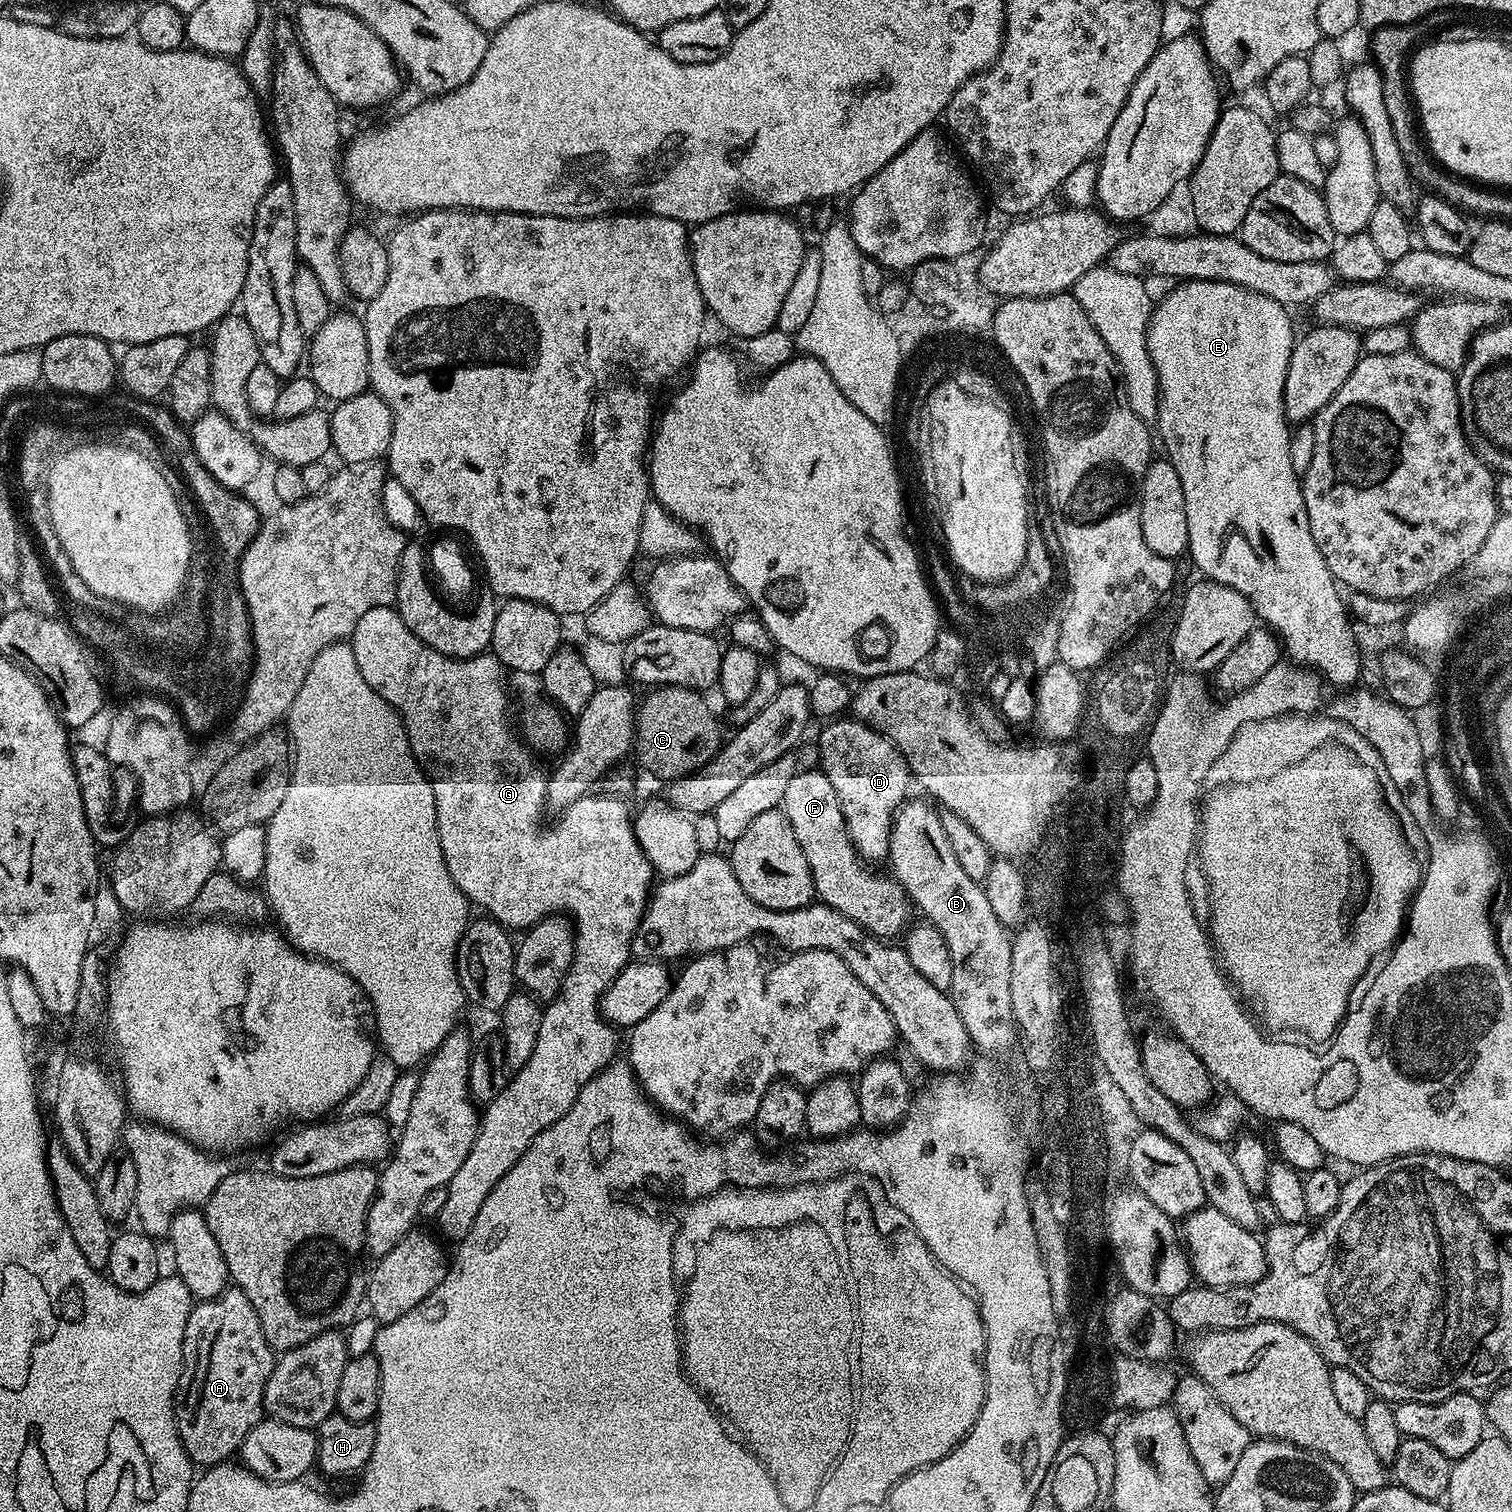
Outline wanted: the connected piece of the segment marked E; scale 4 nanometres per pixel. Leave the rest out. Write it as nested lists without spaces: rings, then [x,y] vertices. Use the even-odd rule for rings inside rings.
[[[1185,280],[1175,286],[1177,288],[1170,289],[1165,294],[1164,301],[1161,304],[1159,301],[1152,309],[1146,346],[1150,350],[1150,362],[1154,362],[1154,370],[1158,374],[1158,386],[1160,387],[1160,405],[1155,422],[1155,427],[1160,428],[1158,440],[1159,443],[1160,440],[1164,443],[1164,448],[1168,451],[1165,452],[1166,458],[1172,463],[1174,470],[1178,470],[1178,478],[1182,478],[1182,494],[1186,498],[1187,555],[1192,556],[1201,577],[1230,586],[1241,592],[1243,596],[1251,598],[1253,612],[1273,633],[1278,634],[1289,661],[1297,665],[1298,663],[1304,664],[1300,666],[1311,666],[1329,685],[1330,683],[1352,684],[1360,676],[1360,648],[1356,645],[1355,634],[1352,633],[1350,612],[1346,607],[1346,600],[1336,593],[1338,581],[1326,566],[1326,558],[1322,558],[1314,542],[1314,534],[1310,534],[1310,518],[1306,514],[1302,480],[1294,470],[1294,466],[1290,466],[1292,437],[1290,425],[1284,418],[1284,387],[1286,386],[1286,370],[1290,366],[1290,354],[1296,345],[1298,332],[1292,329],[1292,320],[1288,317],[1289,309],[1283,304],[1274,302],[1274,298],[1266,298],[1266,294],[1258,294],[1254,290],[1231,284],[1225,280]],[[1231,528],[1237,528],[1244,535],[1245,542],[1252,547],[1253,554],[1260,559],[1257,564],[1223,564],[1220,561],[1220,555],[1224,552],[1224,535]],[[1263,588],[1272,592],[1272,596],[1254,595]]]

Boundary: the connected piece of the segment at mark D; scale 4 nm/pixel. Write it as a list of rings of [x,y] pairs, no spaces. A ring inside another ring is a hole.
[[[836,718],[828,724],[820,732],[820,761],[818,761],[818,767],[820,771],[826,774],[826,778],[830,778],[830,786],[834,786],[834,794],[838,794],[838,802],[840,803],[840,809],[842,810],[842,818],[846,822],[846,830],[848,831],[848,837],[850,842],[856,848],[857,854],[859,854],[861,861],[873,862],[872,860],[881,860],[881,862],[887,861],[888,847],[890,846],[890,830],[892,829],[892,820],[896,816],[896,811],[900,809],[900,805],[905,803],[909,799],[910,793],[908,793],[908,780],[910,784],[910,773],[908,771],[908,763],[904,761],[904,756],[897,748],[895,748],[885,736],[876,732],[869,724],[864,724],[861,720],[855,718]]]

